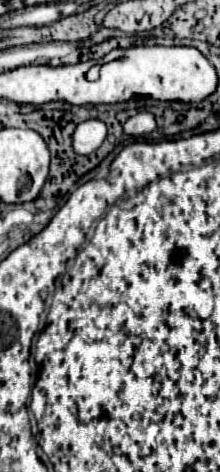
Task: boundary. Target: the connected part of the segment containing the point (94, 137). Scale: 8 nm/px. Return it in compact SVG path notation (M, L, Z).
M90 118L76 126L72 136L72 148L76 154L86 156L96 148L100 148L104 138L106 138L106 124L98 118Z

